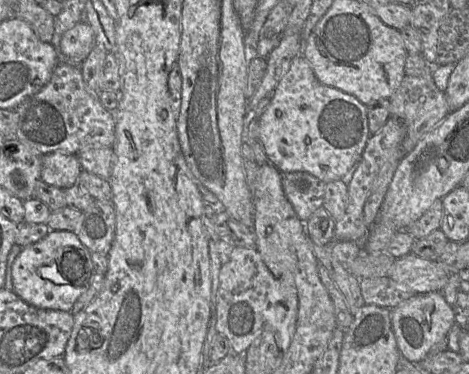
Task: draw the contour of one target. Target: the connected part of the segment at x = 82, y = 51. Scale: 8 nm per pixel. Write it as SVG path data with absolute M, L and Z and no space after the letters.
M78 22L65 31L60 41L60 52L71 65L81 65L89 56L95 43L93 30L88 22Z

